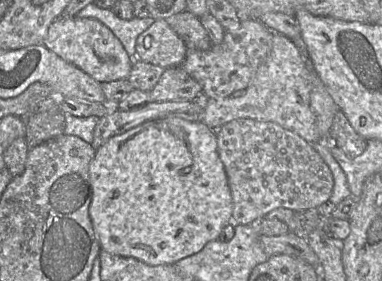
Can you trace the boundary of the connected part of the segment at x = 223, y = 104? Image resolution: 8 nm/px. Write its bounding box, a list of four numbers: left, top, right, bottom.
[171,33,323,143]

